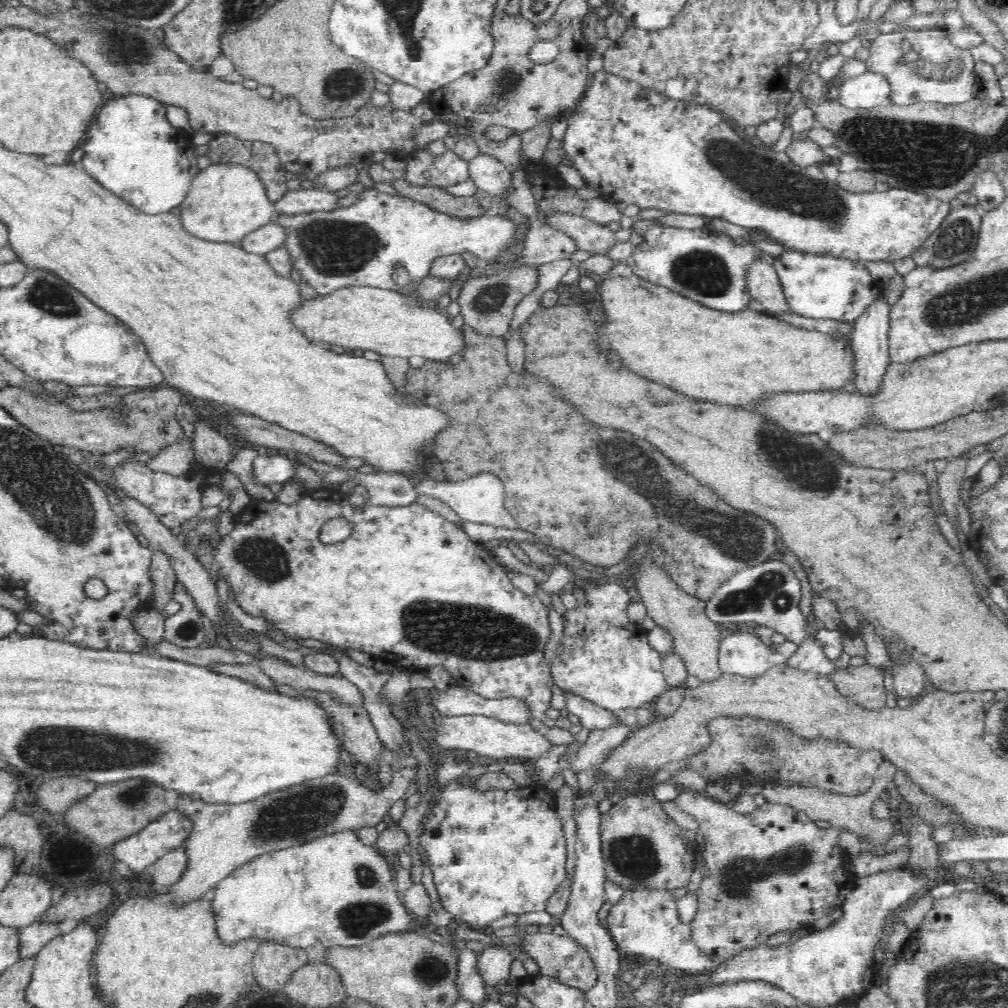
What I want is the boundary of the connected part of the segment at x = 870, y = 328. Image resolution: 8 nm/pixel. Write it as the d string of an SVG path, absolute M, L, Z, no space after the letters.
M883 296L876 298L868 309L864 310L853 322L851 332L850 348L853 350L852 369L855 374L855 387L862 394L871 393L882 382L882 376L886 372L886 366L891 360L888 353L888 331L891 306L884 300Z

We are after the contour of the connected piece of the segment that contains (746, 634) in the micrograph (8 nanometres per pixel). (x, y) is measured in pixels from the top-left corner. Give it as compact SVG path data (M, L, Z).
M754 631L733 632L722 639L718 648L718 667L724 675L752 678L775 663L782 662L775 656L774 647L768 647Z

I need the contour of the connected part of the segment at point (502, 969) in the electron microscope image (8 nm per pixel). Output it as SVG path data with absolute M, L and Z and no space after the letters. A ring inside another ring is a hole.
M497 943L479 954L478 968L487 986L495 986L508 980L510 966L519 954L506 945Z

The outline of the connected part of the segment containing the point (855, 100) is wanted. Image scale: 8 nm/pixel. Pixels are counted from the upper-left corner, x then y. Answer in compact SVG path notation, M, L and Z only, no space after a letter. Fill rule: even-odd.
M871 71L844 79L839 89L839 101L846 108L886 106L891 102L890 95L891 84L886 75Z

